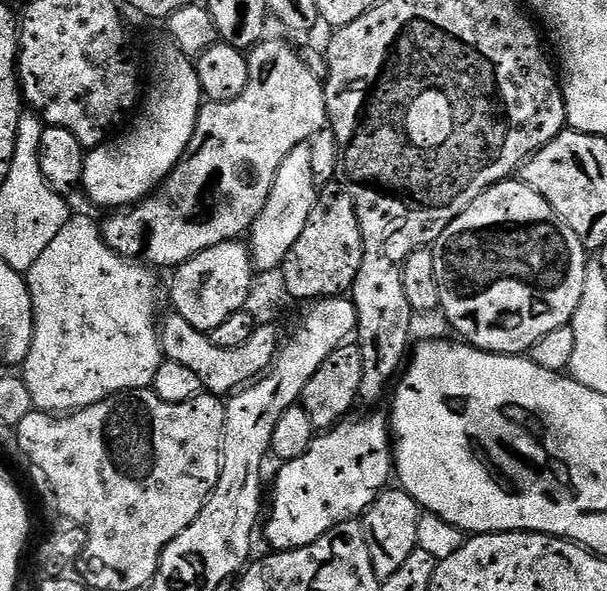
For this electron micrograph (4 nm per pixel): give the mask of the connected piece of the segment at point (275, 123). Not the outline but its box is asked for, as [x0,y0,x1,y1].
[103,37,329,269]

